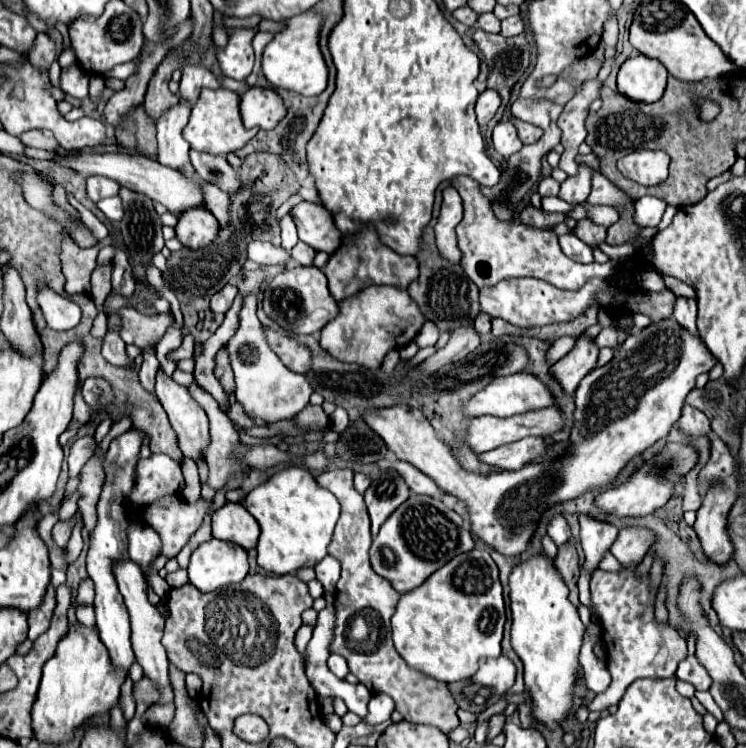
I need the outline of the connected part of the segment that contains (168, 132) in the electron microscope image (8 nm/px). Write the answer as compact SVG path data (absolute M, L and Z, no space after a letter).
M179 102L169 108L157 122L157 142L159 142L159 162L163 166L175 168L185 176L195 178L195 170L189 162L189 142L183 138L181 130L187 124L191 106Z

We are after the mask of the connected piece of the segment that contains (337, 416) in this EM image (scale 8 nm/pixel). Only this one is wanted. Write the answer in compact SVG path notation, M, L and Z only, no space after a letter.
M337 408L337 410L333 412L333 416L331 416L331 428L333 428L337 434L343 434L347 426L349 426L347 412L345 412L345 410L341 410L341 408Z

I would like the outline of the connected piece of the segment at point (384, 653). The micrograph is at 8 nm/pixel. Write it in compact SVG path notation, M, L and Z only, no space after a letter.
M325 470L319 474L317 484L333 492L341 504L341 518L335 526L335 536L331 542L329 554L333 554L341 562L341 578L337 582L335 592L335 638L331 642L331 652L341 654L349 670L359 678L359 682L369 692L385 692L395 700L395 708L403 714L407 722L435 726L441 732L449 732L459 726L457 718L457 702L451 696L451 690L445 682L437 682L435 678L421 674L409 668L403 658L393 648L391 640L391 616L399 602L397 590L385 582L379 574L373 572L369 564L369 548L371 548L371 530L369 516L363 502L363 496L353 488L353 470Z

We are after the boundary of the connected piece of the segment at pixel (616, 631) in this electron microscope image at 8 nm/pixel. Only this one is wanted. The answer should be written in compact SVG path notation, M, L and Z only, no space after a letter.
M635 566L621 568L619 572L597 570L591 578L591 602L601 618L603 648L607 652L607 666L611 684L607 692L597 694L589 710L605 710L617 704L631 682L637 678L669 678L674 676L679 663L687 656L686 640L669 624L659 626L653 616L653 598L649 594L649 578L635 578Z

